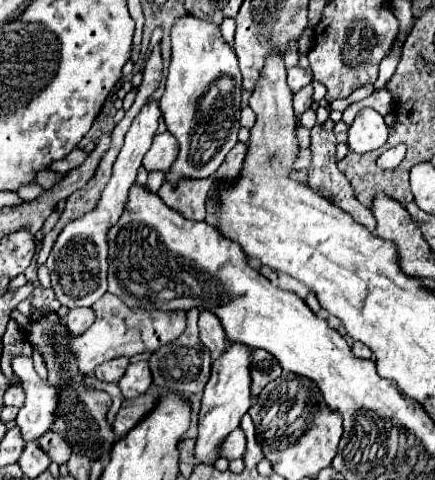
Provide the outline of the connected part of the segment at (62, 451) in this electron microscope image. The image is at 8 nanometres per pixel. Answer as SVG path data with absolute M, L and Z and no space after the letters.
M48 430L44 436L40 436L38 444L50 456L50 460L56 462L56 464L66 464L70 454L72 454L70 444L60 434L56 434L52 430Z

